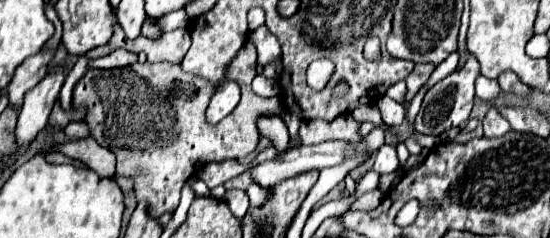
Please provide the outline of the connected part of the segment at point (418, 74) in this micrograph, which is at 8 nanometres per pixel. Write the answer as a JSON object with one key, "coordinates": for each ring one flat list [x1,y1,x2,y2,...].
{"coordinates":[[419,63,419,65,415,65,415,69,413,69,413,73,405,79,407,81,407,95,405,95,405,103,411,103,411,99,415,97,415,93,427,83,427,79,429,79,429,75,433,73,433,65,429,65,429,63]]}

